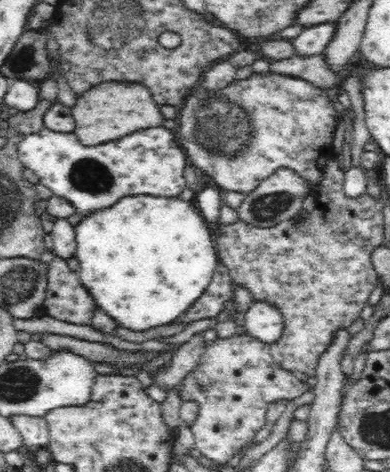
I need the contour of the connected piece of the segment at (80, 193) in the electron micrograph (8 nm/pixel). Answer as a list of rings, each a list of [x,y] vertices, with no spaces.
[[[44,127],[41,131],[26,135],[19,141],[18,158],[39,177],[41,184],[48,187],[55,196],[68,199],[76,211],[83,215],[111,207],[111,204],[127,195],[177,196],[187,185],[183,177],[183,170],[188,165],[187,156],[179,149],[175,134],[168,128],[151,127],[127,135],[119,141],[103,143],[99,147],[85,147],[73,133],[57,133]]]

